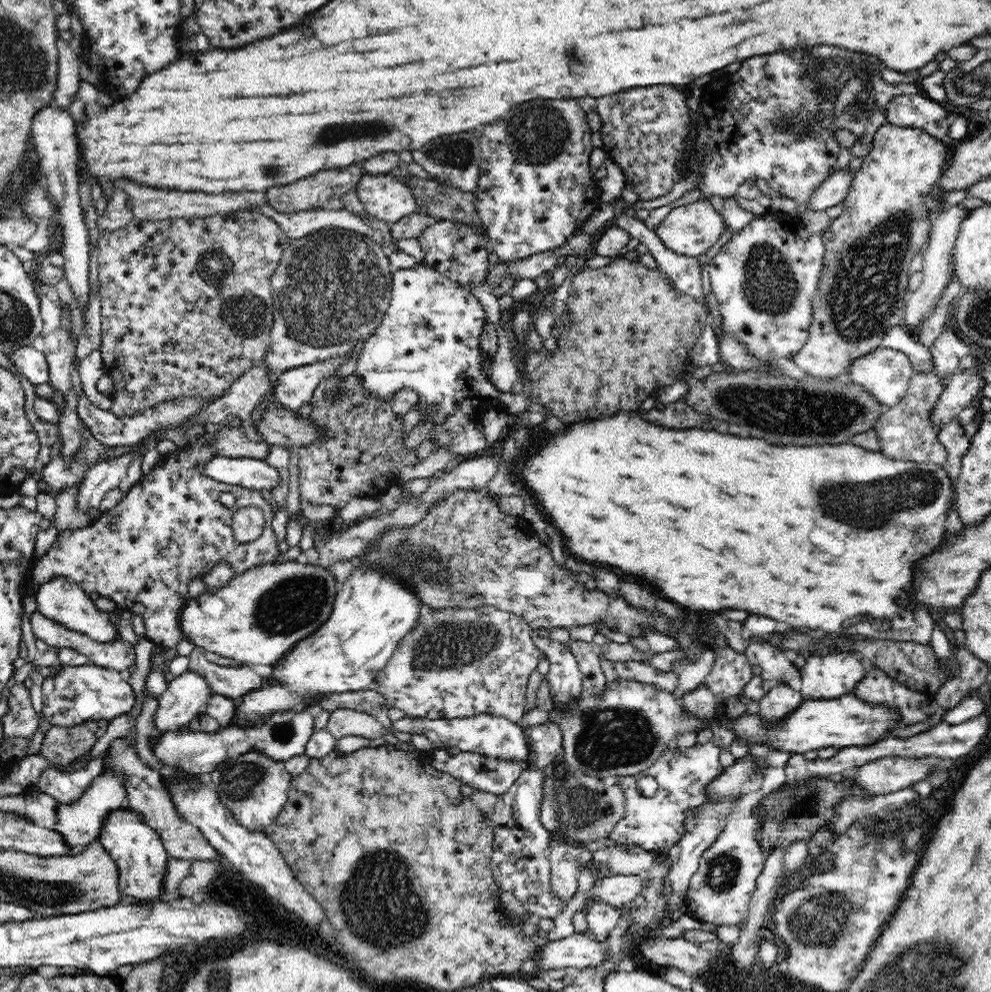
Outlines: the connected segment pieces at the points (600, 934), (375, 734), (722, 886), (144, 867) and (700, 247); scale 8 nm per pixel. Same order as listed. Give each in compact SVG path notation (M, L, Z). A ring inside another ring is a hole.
M592 899L587 904L587 913L589 931L594 940L598 942L606 942L608 934L613 931L618 920L623 916L620 909L598 901L598 899Z
M348 709L330 711L325 728L336 739L343 736L363 736L372 740L386 736L387 731L374 716Z
M755 807L752 815L747 818L726 819L726 825L716 840L702 853L698 861L698 868L690 877L690 882L682 898L691 918L716 924L719 926L740 926L742 920L748 916L752 894L757 889L757 876L766 866L767 855L762 849L762 843L756 839L756 832L762 826L762 819L758 817L760 807Z
M124 806L112 811L103 820L98 840L118 867L120 896L124 894L138 900L160 900L163 892L161 882L165 880L168 862L167 850L156 830L144 823L134 809Z
M700 199L687 206L673 208L667 214L665 221L660 222L660 226L654 231L666 248L673 250L676 254L689 257L698 257L706 254L708 249L716 242L720 241L720 236L724 236L724 218L714 212L714 208L709 201Z

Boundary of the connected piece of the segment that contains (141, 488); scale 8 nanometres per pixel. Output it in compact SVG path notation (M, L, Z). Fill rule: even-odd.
M211 446L177 449L161 455L156 466L141 477L107 513L100 512L92 525L76 530L60 531L50 545L49 551L38 558L32 570L30 584L38 585L52 581L54 577L71 578L86 594L98 592L115 602L116 608L140 614L144 619L146 639L152 640L161 649L174 648L184 638L181 629L181 610L189 600L188 580L200 578L209 573L214 565L226 561L236 574L245 573L258 565L272 564L281 553L276 545L276 534L272 529L274 510L272 504L264 500L258 490L238 487L234 484L218 482L197 470L197 464L205 465L215 454ZM232 492L235 504L228 508L218 499L220 494ZM255 506L263 510L265 523L262 534L252 542L240 543L233 536L233 516L237 510Z

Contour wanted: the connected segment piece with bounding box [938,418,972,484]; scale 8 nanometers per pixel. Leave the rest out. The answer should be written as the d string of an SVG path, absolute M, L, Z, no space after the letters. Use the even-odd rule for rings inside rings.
M952 418L952 422L948 422L939 431L938 442L943 444L948 451L947 461L943 469L955 484L961 471L962 457L969 450L972 438L965 436L964 427L958 423L957 418Z

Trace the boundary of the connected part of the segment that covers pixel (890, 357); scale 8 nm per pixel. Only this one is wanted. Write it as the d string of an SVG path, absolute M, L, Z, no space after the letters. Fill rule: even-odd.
M882 346L854 361L852 368L844 378L840 377L840 380L851 380L864 386L884 408L888 408L896 406L906 396L910 379L914 373L915 368L904 352Z

